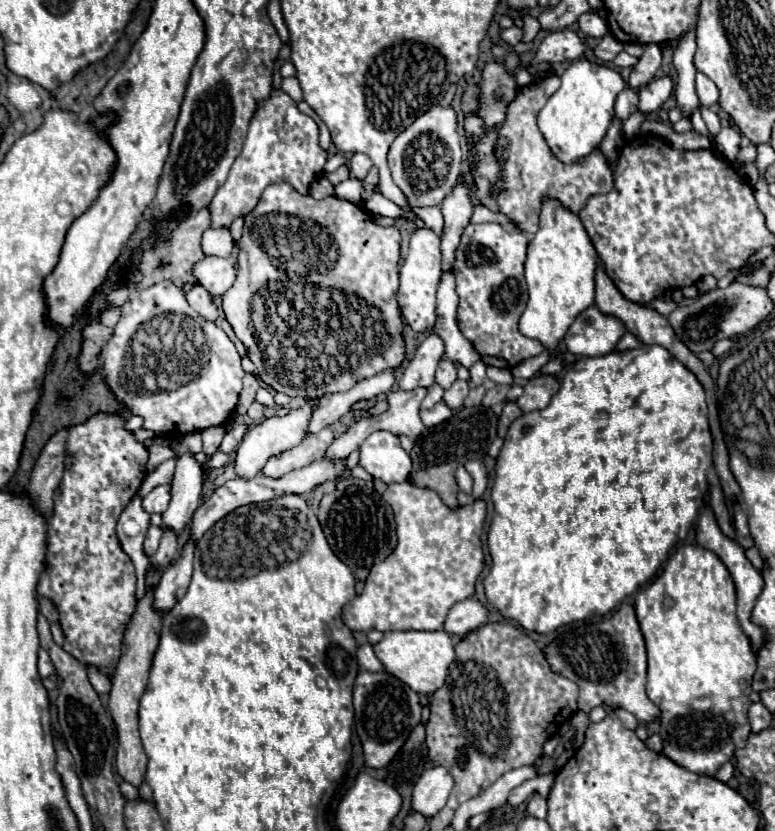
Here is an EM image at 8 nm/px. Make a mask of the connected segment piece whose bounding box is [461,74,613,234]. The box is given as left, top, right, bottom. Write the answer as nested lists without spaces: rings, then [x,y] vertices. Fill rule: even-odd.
[[[555,74],[545,76],[539,82],[523,86],[517,90],[517,96],[507,104],[507,118],[487,128],[483,118],[477,114],[481,104],[481,88],[471,84],[465,88],[461,96],[461,110],[463,110],[463,130],[467,142],[473,140],[475,152],[469,158],[471,174],[475,182],[475,196],[479,204],[493,212],[505,214],[521,232],[535,234],[539,224],[539,210],[541,198],[553,196],[561,200],[571,212],[579,214],[585,206],[585,200],[593,194],[607,194],[613,190],[613,170],[603,156],[601,148],[595,148],[589,156],[565,164],[551,152],[549,144],[545,142],[541,130],[537,128],[537,114],[549,100],[553,92],[557,92],[561,80]]]

